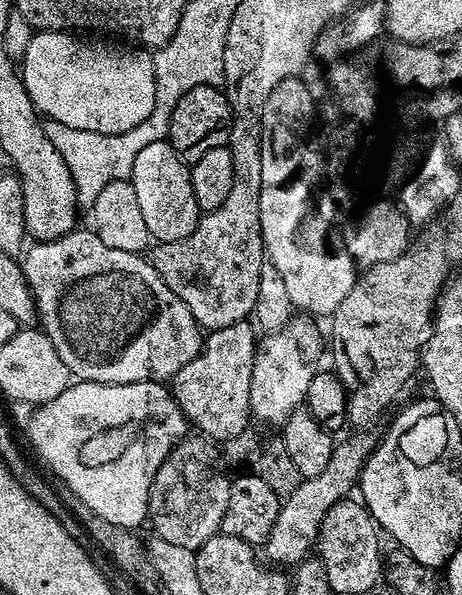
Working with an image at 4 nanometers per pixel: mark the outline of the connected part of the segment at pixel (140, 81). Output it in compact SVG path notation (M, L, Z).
M36 31L33 34L18 67L30 101L45 120L61 123L70 129L113 135L134 129L134 125L142 125L154 109L153 52L139 45L91 43L88 39L91 38L68 31Z

